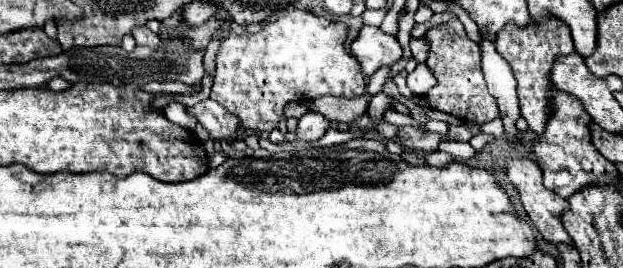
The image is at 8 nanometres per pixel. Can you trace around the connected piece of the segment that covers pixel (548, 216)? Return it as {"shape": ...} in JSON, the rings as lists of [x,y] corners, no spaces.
{"shape":[[[507,159],[507,171],[505,173],[507,173],[509,181],[515,185],[515,189],[519,191],[521,203],[523,203],[529,219],[537,227],[537,231],[543,235],[543,239],[549,243],[569,243],[571,245],[571,237],[565,233],[565,229],[559,221],[559,215],[569,207],[569,203],[563,197],[559,197],[557,193],[543,187],[541,169],[535,165],[535,161],[531,161],[531,159]]]}

